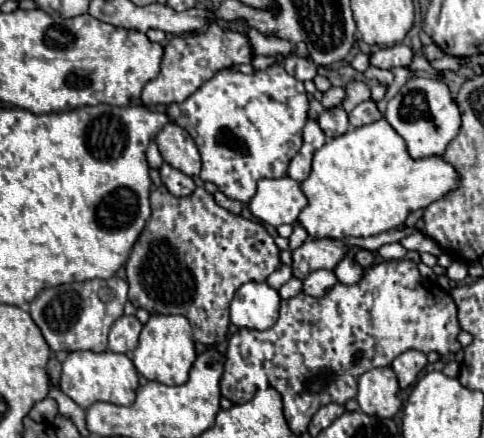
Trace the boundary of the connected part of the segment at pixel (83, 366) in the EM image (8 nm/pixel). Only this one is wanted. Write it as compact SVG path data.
M74 351L62 363L60 389L80 407L90 407L96 401L106 401L114 405L132 405L138 387L140 387L138 371L134 369L134 363L130 361L128 355L120 355L112 351L104 351L104 353Z

